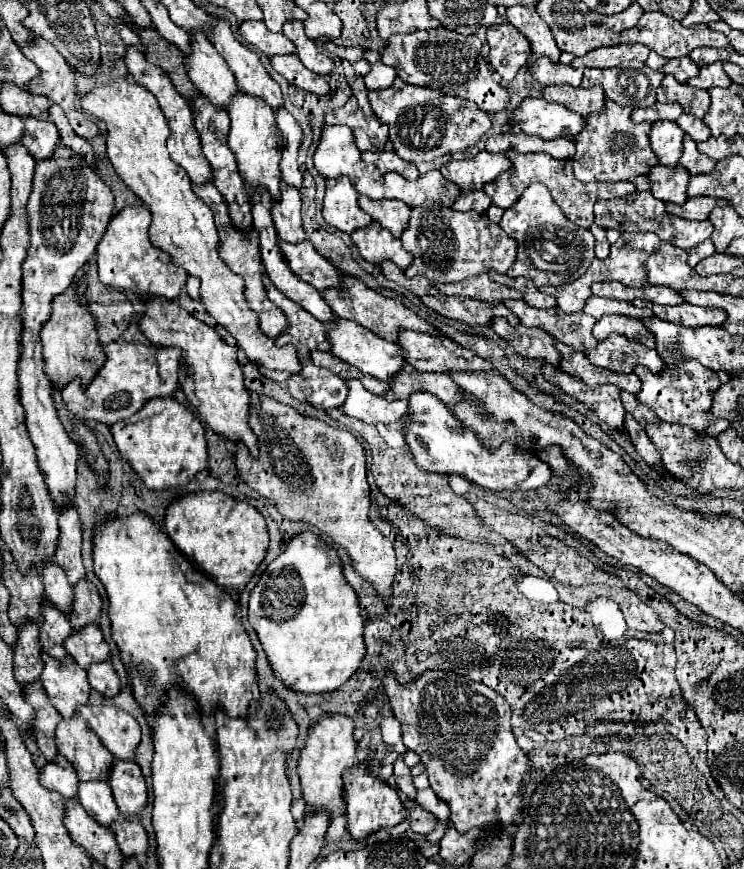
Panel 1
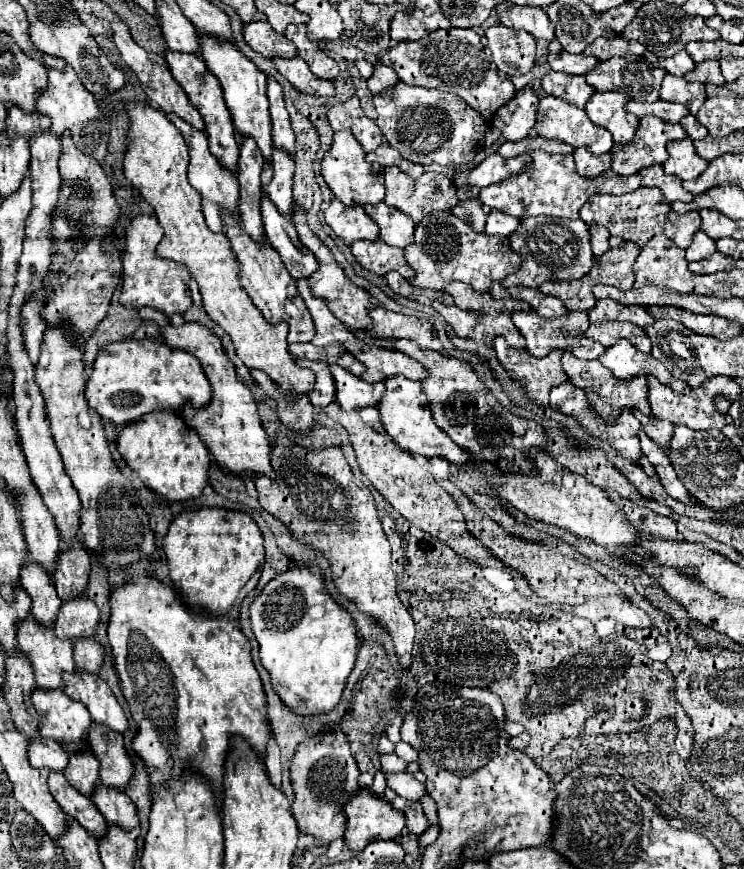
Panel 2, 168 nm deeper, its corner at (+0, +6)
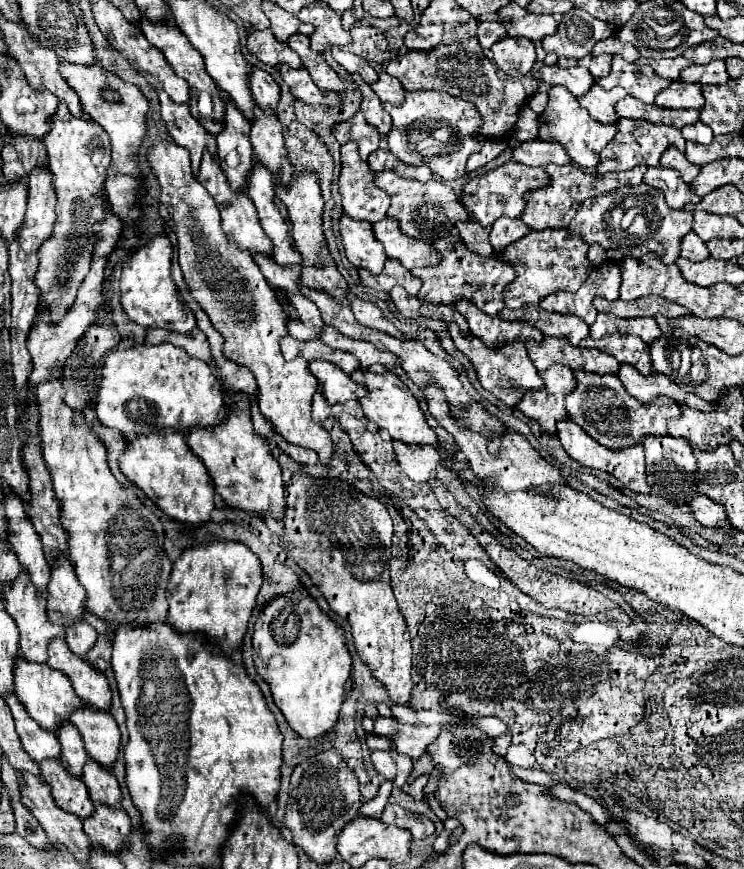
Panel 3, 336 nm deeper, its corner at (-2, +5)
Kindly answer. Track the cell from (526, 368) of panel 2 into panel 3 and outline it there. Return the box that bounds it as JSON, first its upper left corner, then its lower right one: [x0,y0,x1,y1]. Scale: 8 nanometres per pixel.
[515,364,575,434]

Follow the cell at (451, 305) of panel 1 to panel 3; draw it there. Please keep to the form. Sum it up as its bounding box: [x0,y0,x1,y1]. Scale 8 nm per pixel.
[447,322,543,408]

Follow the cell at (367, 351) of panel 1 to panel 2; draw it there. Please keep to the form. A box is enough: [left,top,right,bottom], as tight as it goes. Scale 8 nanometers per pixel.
[297,279,363,347]

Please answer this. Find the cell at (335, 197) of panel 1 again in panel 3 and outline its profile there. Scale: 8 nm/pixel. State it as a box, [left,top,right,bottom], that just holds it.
[339,214,387,274]

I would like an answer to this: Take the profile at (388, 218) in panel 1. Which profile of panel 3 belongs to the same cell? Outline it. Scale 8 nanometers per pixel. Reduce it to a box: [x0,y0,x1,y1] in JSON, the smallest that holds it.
[373,216,439,270]

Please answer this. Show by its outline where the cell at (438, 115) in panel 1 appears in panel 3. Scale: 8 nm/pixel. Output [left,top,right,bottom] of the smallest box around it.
[383,90,485,180]

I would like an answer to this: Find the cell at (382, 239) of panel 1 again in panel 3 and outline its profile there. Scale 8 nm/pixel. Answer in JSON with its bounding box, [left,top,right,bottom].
[359,258,421,294]

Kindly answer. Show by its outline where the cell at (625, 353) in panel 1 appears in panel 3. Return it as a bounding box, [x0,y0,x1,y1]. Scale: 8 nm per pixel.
[619,364,715,412]

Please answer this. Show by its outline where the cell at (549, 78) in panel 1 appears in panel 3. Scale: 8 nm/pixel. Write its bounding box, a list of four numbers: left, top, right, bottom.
[555,54,613,80]

